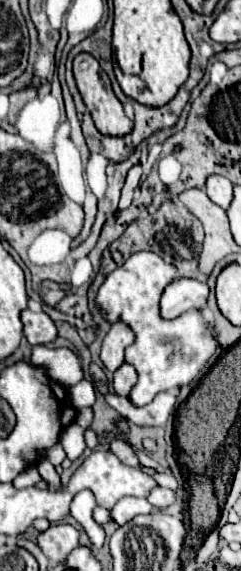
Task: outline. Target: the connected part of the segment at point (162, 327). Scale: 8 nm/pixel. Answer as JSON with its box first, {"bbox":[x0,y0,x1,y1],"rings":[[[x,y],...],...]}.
{"bbox":[95,251,217,407],"rings":[[[141,251],[133,253],[119,269],[107,275],[101,285],[95,307],[101,311],[103,319],[109,323],[125,323],[133,333],[135,341],[125,349],[125,363],[133,365],[139,379],[129,393],[129,401],[135,407],[143,407],[153,401],[161,391],[181,389],[189,385],[197,373],[205,367],[209,357],[215,353],[217,339],[209,331],[199,309],[185,311],[177,319],[163,319],[159,313],[159,297],[163,287],[177,279],[177,269],[171,263],[165,263],[159,255]]]}

